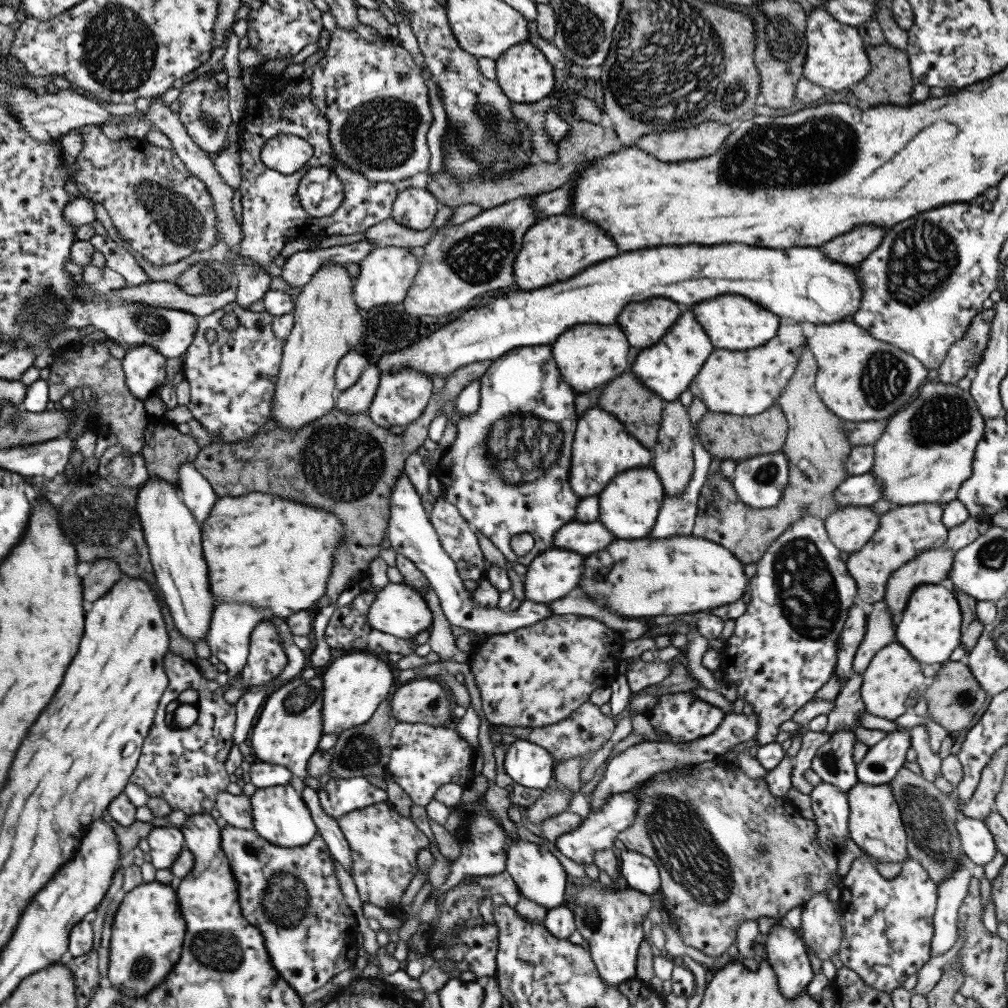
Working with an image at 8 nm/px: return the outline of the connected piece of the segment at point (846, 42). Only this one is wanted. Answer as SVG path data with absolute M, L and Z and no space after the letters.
M815 9L806 16L806 53L802 64L802 78L827 92L838 92L854 87L868 72L869 59L865 44L856 27L837 22L825 9Z

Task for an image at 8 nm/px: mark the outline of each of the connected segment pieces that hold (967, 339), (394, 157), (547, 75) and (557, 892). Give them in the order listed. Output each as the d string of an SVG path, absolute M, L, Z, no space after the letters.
M992 307L981 309L975 314L963 337L947 350L945 358L936 368L936 382L955 384L963 376L972 374L972 366L979 364L987 347L993 319Z
M336 26L330 32L324 55L312 67L308 97L328 120L327 136L336 161L341 161L368 181L378 183L393 184L395 180L410 178L426 170L429 151L425 133L431 124L427 86L419 67L415 66L411 55L399 45L397 39L382 38L377 42L367 42L354 29L345 30Z
M531 42L510 46L494 60L496 83L510 102L529 104L553 93L553 66Z
M521 839L513 842L509 840L504 871L513 878L518 893L523 898L532 900L545 909L555 908L563 902L565 883L570 878L563 871L556 855L553 855L545 846Z

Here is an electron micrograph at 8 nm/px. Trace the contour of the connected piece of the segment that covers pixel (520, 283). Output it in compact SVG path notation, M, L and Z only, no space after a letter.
M559 214L538 220L523 234L519 252L512 265L514 284L521 290L535 290L551 282L567 280L585 266L617 256L617 244L585 218Z

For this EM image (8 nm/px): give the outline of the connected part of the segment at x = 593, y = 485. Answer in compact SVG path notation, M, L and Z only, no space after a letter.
M595 406L576 417L572 436L569 476L567 482L579 500L595 496L603 490L605 482L624 470L651 467L651 450L646 449L609 411Z

